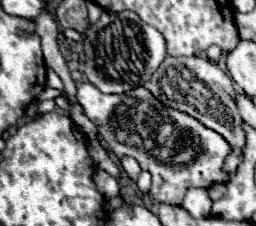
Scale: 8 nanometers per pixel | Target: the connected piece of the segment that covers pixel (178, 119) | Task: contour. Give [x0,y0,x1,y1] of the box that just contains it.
[75,81,229,205]

